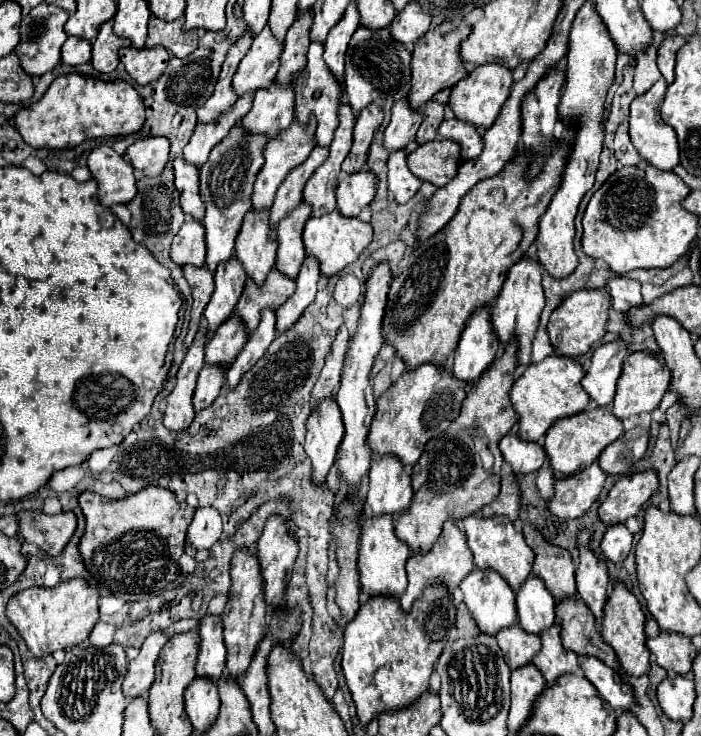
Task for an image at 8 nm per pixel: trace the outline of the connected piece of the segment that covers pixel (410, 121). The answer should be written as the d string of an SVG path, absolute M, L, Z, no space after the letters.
M402 98L392 108L392 118L388 128L384 130L382 146L392 154L398 150L406 150L408 144L416 138L418 126L422 124L422 114L408 108L408 100Z

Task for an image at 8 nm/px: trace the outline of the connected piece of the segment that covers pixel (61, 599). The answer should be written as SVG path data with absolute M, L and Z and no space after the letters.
M82 578L60 582L54 588L28 588L8 600L6 618L24 638L30 652L42 658L56 650L78 646L90 636L94 624L98 622L98 592Z

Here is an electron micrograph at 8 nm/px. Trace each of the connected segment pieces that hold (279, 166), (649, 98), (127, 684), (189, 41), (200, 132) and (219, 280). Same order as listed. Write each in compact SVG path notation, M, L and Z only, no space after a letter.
M294 124L290 126L290 132L282 136L282 140L272 140L270 144L266 144L264 166L256 176L252 194L256 212L272 208L278 186L296 166L300 166L310 156L312 148L314 144L306 140L306 132L302 132L302 128L294 128Z
M660 78L646 94L634 98L634 102L630 104L630 138L636 146L636 150L640 152L640 156L656 166L658 170L674 170L678 166L678 140L676 140L676 132L660 118L660 106L666 94L666 82Z
M162 632L150 634L142 644L140 654L128 664L128 672L122 682L122 690L128 700L146 696L146 692L150 690L150 686L154 682L154 666L160 656L160 650L164 648L166 642L168 642L168 638Z
M152 16L148 24L146 46L164 46L172 56L186 58L198 48L198 32L184 30L184 16L172 22Z
M240 96L234 108L226 112L226 116L218 120L218 124L196 124L194 136L182 150L182 158L192 166L202 168L210 156L210 150L230 134L230 130L238 124L238 120L242 120L242 116L246 116L246 112L250 110L250 100L252 96Z
M230 260L230 264L222 264L222 268L218 268L218 272L214 274L214 282L214 294L204 310L208 338L214 336L218 326L234 314L234 308L246 284L246 272L242 272L238 260Z

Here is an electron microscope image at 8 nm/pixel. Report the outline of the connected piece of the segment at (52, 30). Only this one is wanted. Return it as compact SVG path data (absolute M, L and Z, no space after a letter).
M48 2L38 4L28 16L20 22L22 36L36 38L40 42L40 50L34 58L20 56L22 68L30 76L42 76L50 72L60 62L60 48L68 40L64 24L68 14L62 8L56 8Z

